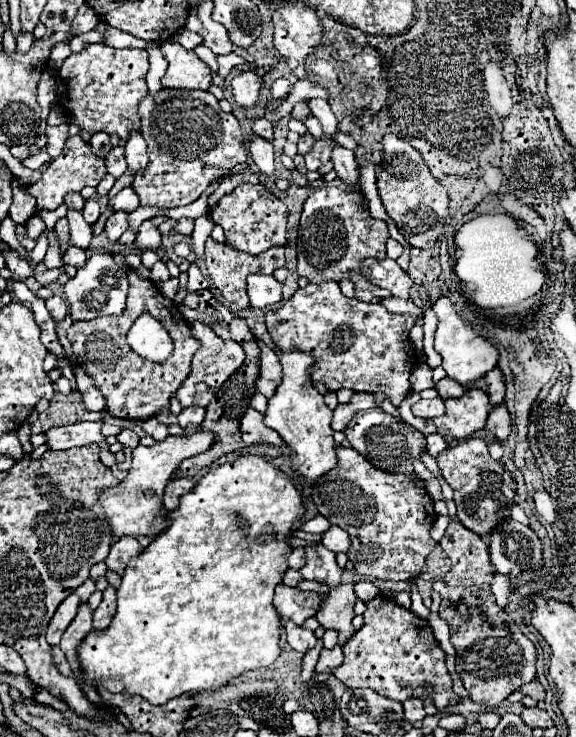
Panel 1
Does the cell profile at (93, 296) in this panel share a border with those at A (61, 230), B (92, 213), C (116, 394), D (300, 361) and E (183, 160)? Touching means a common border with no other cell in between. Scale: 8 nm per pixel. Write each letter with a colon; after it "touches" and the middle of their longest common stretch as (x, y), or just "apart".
A: apart
B: apart
C: touches (112, 314)
D: apart
E: apart

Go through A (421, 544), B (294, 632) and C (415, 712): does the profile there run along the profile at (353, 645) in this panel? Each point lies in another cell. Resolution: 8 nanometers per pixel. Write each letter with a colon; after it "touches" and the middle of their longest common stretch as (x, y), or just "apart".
A: apart
B: apart
C: touches (413, 695)

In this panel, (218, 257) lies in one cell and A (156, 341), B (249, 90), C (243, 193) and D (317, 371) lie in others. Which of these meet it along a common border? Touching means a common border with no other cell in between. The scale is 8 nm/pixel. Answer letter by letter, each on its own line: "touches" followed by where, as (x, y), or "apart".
A: apart
B: apart
C: touches (248, 251)
D: apart

